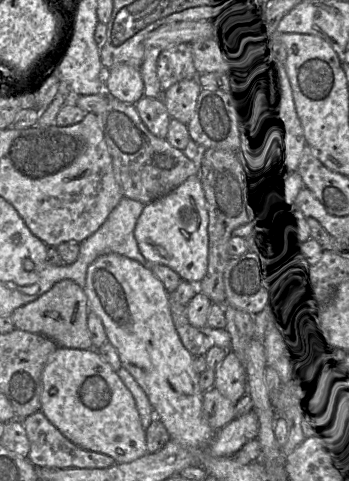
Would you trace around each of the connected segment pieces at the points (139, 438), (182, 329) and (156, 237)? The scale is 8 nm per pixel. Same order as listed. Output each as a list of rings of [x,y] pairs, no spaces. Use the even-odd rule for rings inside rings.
[[[58,347],[45,364],[41,381],[40,411],[72,443],[110,456],[116,463],[129,463],[148,453],[134,397],[96,349]]]
[[[169,293],[169,305],[175,329],[185,348],[193,355],[205,355],[213,346],[227,350],[231,347],[231,336],[226,328],[217,329],[209,326],[194,327],[187,317],[187,305],[177,302]]]
[[[198,175],[190,176],[180,186],[144,206],[134,236],[149,265],[162,264],[174,270],[182,280],[199,284],[208,268],[209,214]]]

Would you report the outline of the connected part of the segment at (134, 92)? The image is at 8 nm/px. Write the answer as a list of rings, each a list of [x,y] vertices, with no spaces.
[[[122,63],[105,74],[104,90],[122,102],[136,104],[144,96],[144,89],[140,67]]]

